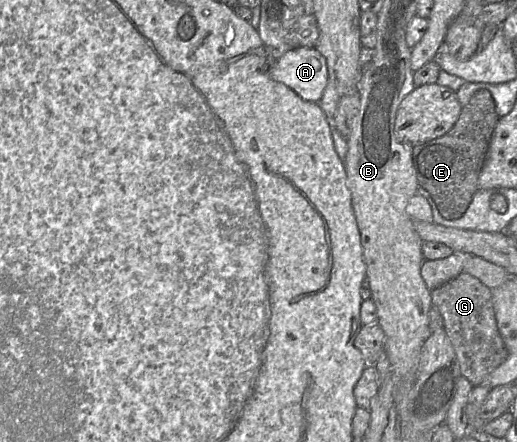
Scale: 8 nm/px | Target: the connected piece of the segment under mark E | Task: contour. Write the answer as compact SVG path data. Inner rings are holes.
M486 89L475 92L464 106L453 127L443 136L413 145L412 160L416 180L432 197L440 214L458 220L466 212L478 189L478 178L484 164L494 128L500 116Z

